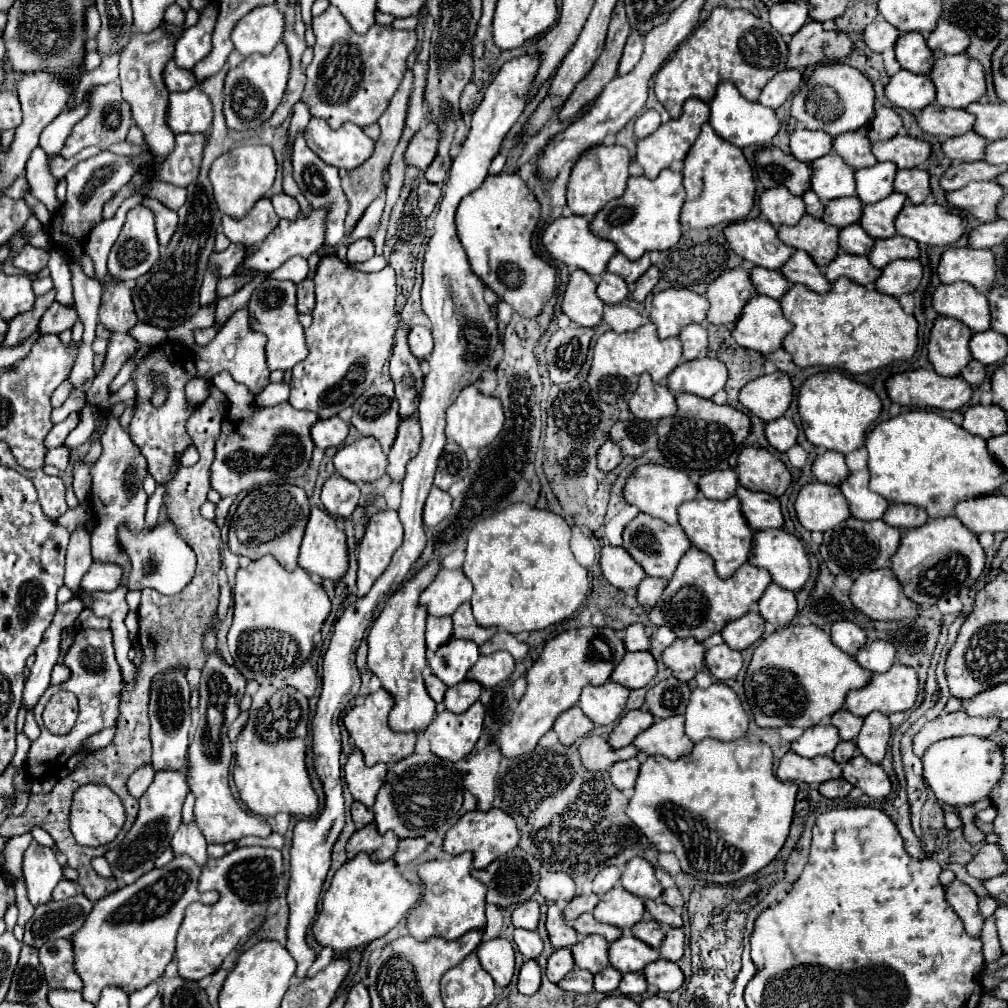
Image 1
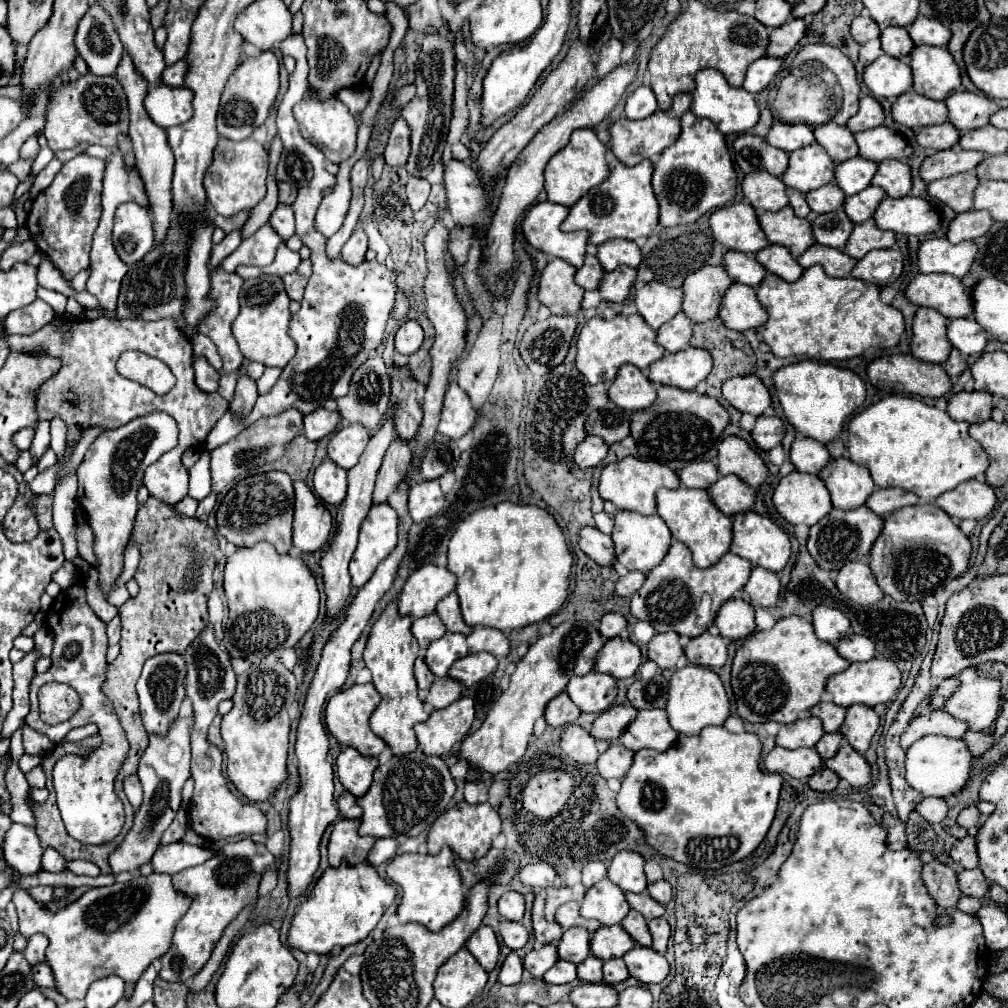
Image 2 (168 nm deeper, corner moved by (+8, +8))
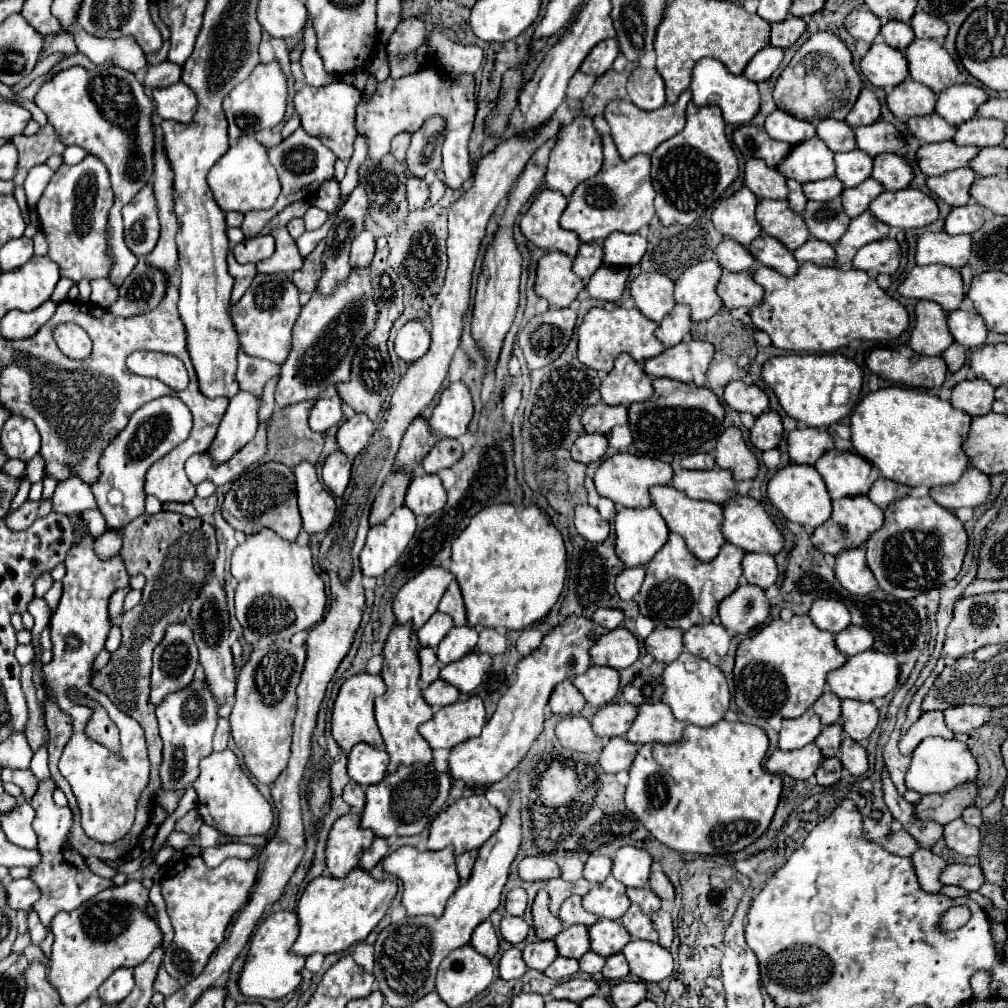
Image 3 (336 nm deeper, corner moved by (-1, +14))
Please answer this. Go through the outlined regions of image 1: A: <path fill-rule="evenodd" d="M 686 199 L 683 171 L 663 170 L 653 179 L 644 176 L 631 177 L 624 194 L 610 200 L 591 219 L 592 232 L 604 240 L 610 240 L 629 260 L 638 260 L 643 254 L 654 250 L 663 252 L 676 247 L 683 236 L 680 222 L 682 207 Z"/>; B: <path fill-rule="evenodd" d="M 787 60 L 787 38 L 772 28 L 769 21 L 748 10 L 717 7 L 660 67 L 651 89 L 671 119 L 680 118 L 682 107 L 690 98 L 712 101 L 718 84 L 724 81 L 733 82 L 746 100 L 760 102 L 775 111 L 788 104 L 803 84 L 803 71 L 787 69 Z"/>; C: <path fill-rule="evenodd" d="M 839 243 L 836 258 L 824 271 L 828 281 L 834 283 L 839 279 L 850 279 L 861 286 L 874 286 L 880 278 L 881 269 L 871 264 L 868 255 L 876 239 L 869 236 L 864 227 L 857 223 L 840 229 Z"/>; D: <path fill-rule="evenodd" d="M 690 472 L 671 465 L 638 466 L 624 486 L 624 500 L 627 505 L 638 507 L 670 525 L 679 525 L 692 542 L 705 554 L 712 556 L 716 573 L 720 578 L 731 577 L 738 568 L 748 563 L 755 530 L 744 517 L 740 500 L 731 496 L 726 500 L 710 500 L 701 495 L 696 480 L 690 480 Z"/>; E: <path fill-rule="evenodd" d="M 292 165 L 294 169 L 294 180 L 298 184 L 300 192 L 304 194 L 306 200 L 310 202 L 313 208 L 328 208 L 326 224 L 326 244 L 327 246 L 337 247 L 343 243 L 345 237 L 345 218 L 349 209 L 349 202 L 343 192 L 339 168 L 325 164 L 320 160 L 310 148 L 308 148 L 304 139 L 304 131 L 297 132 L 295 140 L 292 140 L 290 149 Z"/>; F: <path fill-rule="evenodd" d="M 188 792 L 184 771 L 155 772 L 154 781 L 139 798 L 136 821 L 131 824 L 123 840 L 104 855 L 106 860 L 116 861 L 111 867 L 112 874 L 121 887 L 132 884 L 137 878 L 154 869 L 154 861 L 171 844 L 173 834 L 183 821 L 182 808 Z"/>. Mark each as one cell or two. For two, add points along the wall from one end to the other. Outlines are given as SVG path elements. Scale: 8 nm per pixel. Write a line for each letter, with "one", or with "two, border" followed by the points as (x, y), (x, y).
A: one
B: two, border (787, 69), (781, 70), (762, 89), (757, 101)
C: two, border (840, 249), (843, 248), (850, 253), (867, 255)
D: two, border (700, 496), (684, 501), (677, 508), (679, 524)
E: one
F: one

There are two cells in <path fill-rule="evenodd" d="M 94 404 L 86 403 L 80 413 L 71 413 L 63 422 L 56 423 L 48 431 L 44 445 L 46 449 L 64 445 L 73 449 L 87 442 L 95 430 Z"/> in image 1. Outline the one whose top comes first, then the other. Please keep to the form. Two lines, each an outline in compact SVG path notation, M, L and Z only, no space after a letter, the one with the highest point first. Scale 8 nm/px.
M86 403L86 405L84 405L81 409L79 413L79 423L68 434L66 440L64 441L64 445L73 449L81 444L84 444L87 442L88 438L90 438L96 428L95 420L93 418L93 406L94 404Z
M71 413L65 420L63 420L63 422L53 425L53 428L48 431L46 439L44 439L44 445L46 445L46 449L61 446L66 440L68 434L79 423L79 419L80 414Z

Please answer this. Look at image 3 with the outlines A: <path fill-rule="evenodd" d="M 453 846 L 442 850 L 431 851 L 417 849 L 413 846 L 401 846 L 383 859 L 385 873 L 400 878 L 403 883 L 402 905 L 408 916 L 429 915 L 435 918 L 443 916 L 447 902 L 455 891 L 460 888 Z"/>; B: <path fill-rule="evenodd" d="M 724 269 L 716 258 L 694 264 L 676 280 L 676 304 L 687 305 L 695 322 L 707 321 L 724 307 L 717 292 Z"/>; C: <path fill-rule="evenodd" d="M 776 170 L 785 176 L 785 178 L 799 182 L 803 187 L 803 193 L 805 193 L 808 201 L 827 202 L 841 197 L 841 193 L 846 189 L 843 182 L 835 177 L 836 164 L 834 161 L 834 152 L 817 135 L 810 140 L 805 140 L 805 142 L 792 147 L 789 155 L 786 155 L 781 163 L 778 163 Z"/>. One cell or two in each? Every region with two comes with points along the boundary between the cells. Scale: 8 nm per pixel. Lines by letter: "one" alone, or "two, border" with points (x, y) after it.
A: one
B: one
C: two, border (834, 177), (806, 181), (801, 184)

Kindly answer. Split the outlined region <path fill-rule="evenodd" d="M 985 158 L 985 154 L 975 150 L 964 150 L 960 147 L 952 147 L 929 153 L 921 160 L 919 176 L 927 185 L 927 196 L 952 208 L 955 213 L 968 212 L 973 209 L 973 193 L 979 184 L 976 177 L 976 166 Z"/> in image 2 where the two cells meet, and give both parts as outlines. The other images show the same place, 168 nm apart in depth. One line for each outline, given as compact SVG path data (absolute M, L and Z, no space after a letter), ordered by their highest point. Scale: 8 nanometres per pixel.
M960 147L939 150L936 153L929 153L924 160L921 160L919 176L927 185L939 178L975 171L983 158L985 158L983 153Z
M975 171L939 178L927 184L927 196L952 208L955 213L973 209L973 193L979 184Z

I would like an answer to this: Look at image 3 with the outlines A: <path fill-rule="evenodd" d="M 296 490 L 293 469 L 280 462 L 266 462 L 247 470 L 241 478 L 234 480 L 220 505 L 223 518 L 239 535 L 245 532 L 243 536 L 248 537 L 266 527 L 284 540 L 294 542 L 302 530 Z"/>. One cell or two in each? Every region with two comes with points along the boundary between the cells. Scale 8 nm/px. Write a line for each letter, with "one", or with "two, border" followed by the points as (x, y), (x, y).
A: one

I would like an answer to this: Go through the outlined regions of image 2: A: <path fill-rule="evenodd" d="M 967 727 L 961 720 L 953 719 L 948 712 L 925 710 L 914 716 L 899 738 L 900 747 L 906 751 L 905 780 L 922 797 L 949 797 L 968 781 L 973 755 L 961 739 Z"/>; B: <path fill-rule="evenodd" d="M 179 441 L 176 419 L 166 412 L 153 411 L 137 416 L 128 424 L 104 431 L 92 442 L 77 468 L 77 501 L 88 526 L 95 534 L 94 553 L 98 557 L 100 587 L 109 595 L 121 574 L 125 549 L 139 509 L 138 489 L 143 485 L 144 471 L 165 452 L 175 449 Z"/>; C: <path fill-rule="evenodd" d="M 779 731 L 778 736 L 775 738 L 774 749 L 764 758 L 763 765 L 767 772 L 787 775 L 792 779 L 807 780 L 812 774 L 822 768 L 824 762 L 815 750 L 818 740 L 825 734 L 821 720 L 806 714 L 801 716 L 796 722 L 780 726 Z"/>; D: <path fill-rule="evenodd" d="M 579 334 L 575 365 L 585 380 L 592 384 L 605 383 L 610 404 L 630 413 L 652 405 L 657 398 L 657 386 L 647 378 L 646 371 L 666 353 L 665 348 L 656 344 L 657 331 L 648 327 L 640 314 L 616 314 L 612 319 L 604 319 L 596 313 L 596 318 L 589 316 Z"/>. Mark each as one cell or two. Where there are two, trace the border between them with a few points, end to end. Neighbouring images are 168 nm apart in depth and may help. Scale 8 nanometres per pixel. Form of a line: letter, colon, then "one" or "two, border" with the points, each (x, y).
A: two, border (960, 739), (937, 734), (925, 735), (916, 740), (906, 751)
B: one
C: two, border (775, 745), (777, 744), (788, 749), (803, 746), (814, 748)
D: two, border (645, 372), (631, 363), (624, 363), (607, 386)

